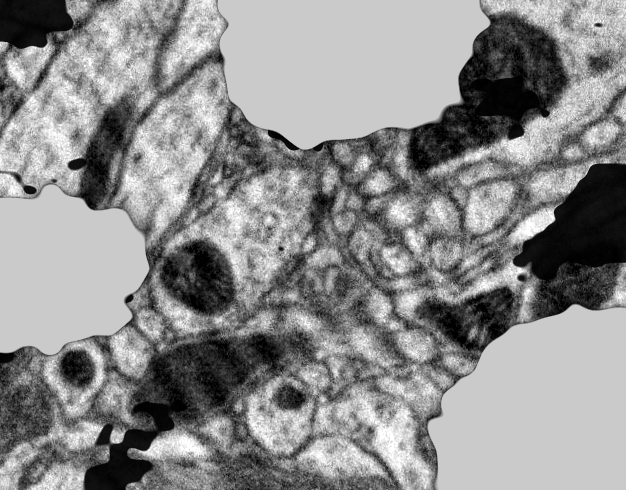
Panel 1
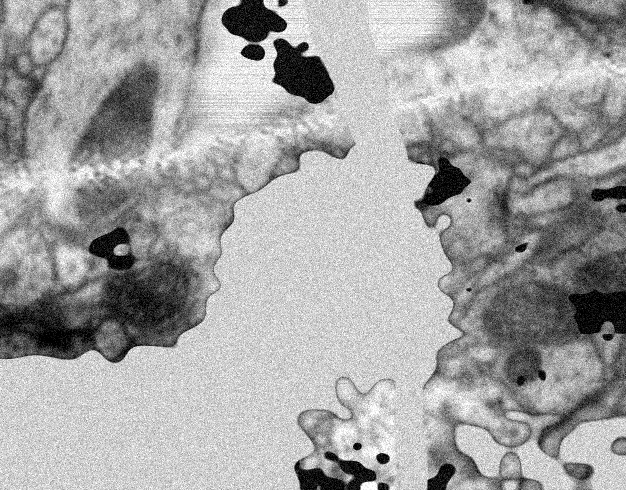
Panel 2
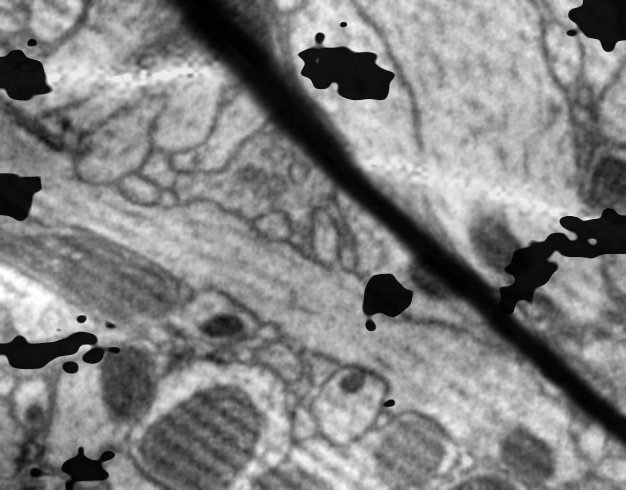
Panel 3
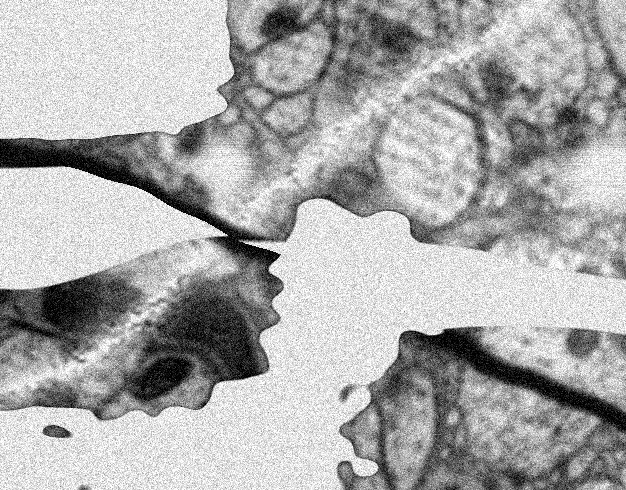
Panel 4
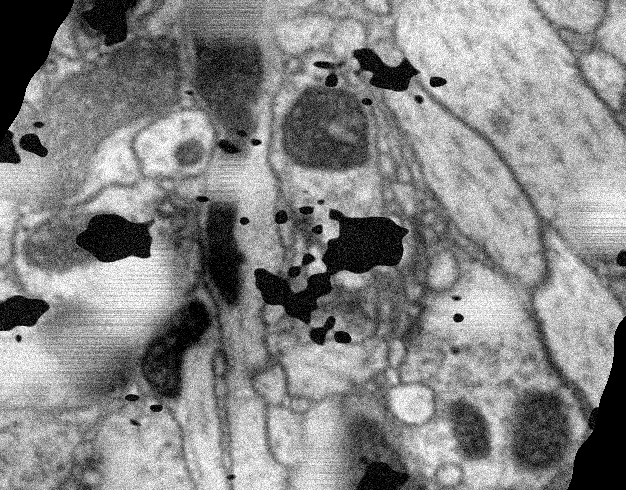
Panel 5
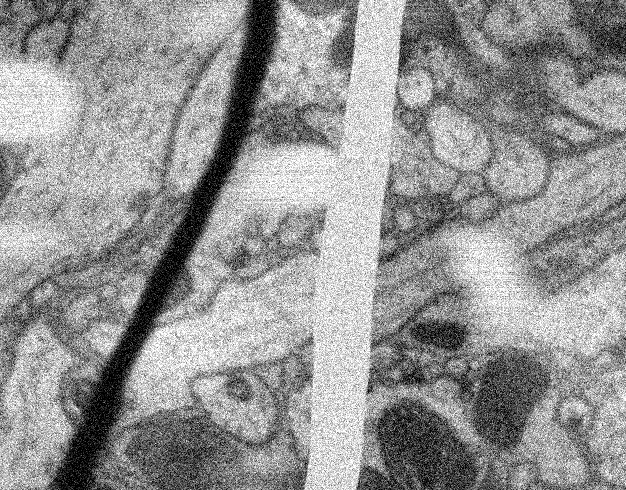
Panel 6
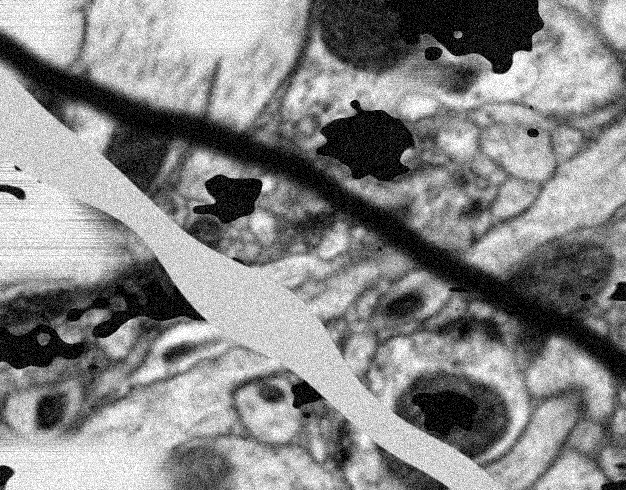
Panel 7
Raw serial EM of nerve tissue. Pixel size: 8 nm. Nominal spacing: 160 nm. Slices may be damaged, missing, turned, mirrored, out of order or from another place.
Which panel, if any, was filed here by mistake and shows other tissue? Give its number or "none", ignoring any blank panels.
4

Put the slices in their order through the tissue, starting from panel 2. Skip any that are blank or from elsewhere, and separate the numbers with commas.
2, 7, 3, 6, 5, 1

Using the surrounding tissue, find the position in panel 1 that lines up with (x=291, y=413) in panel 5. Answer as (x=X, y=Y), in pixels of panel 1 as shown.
(x=474, y=193)

